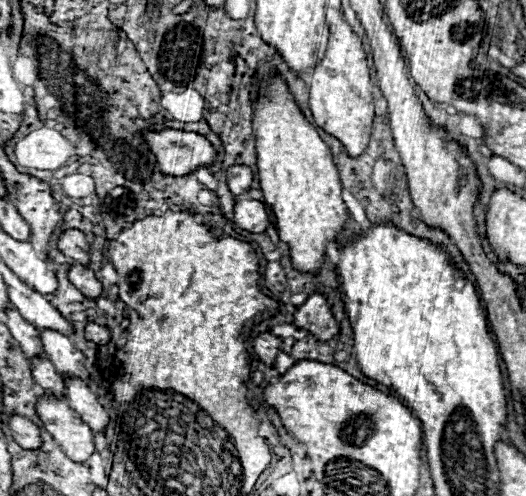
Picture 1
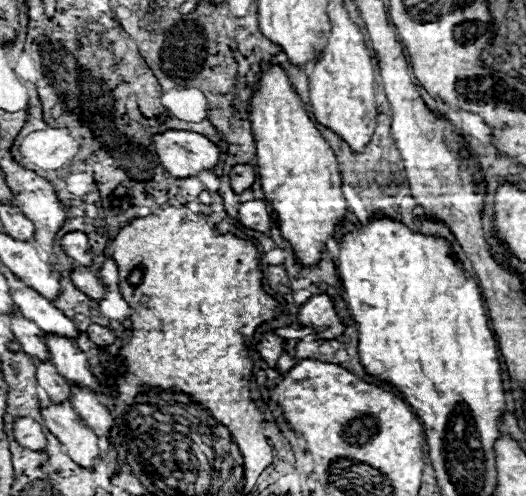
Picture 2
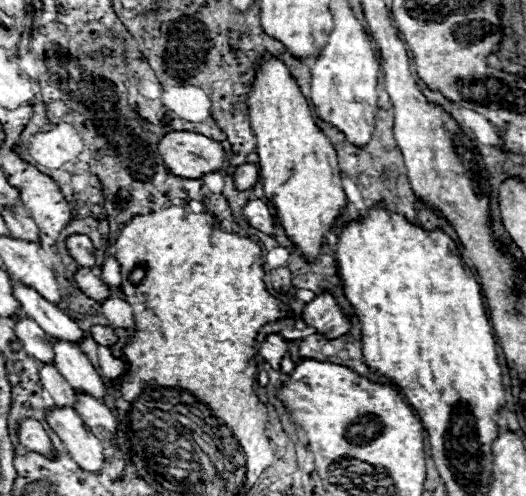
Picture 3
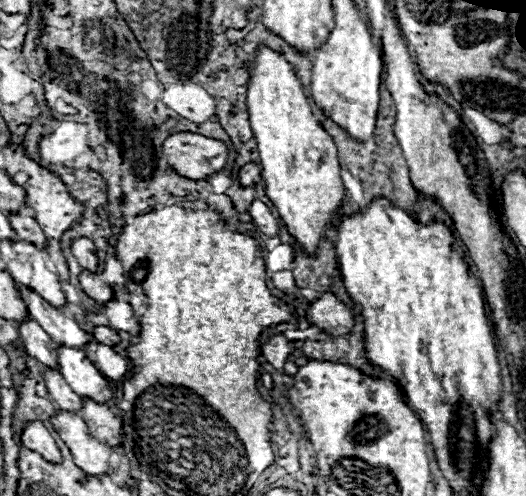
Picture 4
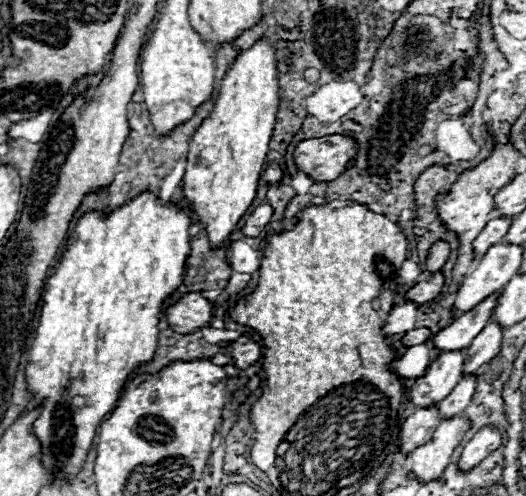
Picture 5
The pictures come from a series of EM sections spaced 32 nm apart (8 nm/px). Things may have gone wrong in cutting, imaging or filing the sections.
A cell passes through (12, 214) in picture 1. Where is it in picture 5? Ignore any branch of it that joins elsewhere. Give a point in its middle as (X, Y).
(492, 234)

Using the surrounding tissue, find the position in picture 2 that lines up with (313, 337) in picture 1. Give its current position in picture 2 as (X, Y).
(313, 337)

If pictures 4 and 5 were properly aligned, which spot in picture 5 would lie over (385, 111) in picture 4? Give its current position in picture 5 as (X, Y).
(140, 111)

